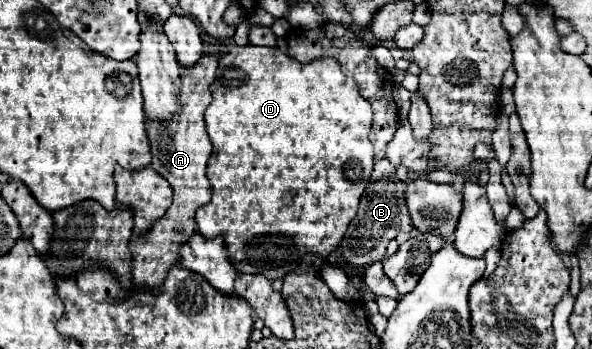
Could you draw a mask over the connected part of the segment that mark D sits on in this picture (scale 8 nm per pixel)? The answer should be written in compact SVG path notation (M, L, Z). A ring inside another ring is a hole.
M246 43L246 45L234 45L232 51L228 51L220 59L216 79L210 91L212 91L212 103L206 109L206 129L214 145L214 151L208 161L206 177L210 179L210 185L212 185L212 199L210 203L198 207L196 211L198 231L208 239L216 235L224 237L226 251L228 251L228 257L236 273L260 273L268 277L270 281L284 279L284 275L296 271L300 265L300 259L306 253L318 253L322 257L328 257L338 247L342 235L346 233L348 223L354 219L358 211L358 201L368 185L372 165L374 165L374 149L372 149L372 143L368 141L368 133L372 125L372 109L370 109L370 103L358 93L356 81L346 77L340 69L340 63L332 57L322 57L322 59L312 59L310 63L300 63L292 59L290 55L282 53L278 47L260 47L260 45Z

